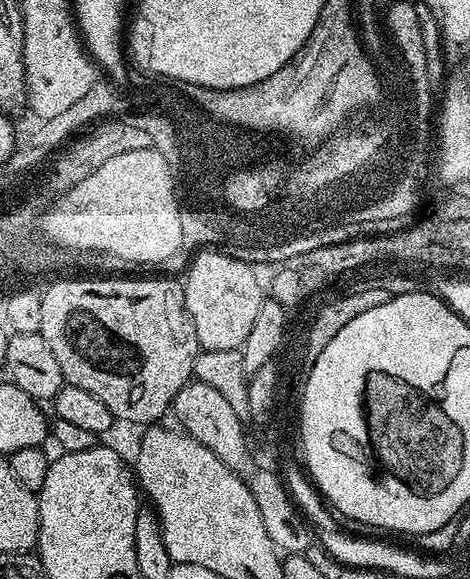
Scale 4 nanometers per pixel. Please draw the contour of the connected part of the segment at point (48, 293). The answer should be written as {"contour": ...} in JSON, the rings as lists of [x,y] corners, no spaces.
{"contour":[[[65,276],[60,280],[53,280],[46,290],[43,290],[41,299],[43,300],[43,324],[41,325],[41,335],[43,340],[51,347],[51,353],[55,355],[55,360],[59,363],[59,372],[63,372],[66,383],[75,388],[83,388],[91,392],[91,396],[96,396],[98,400],[103,400],[107,408],[111,408],[114,419],[125,422],[145,422],[153,424],[164,414],[170,413],[175,396],[193,378],[193,365],[199,353],[197,337],[193,321],[189,318],[189,313],[185,307],[185,288],[180,281],[172,282],[169,278],[99,278],[96,276]]]}

